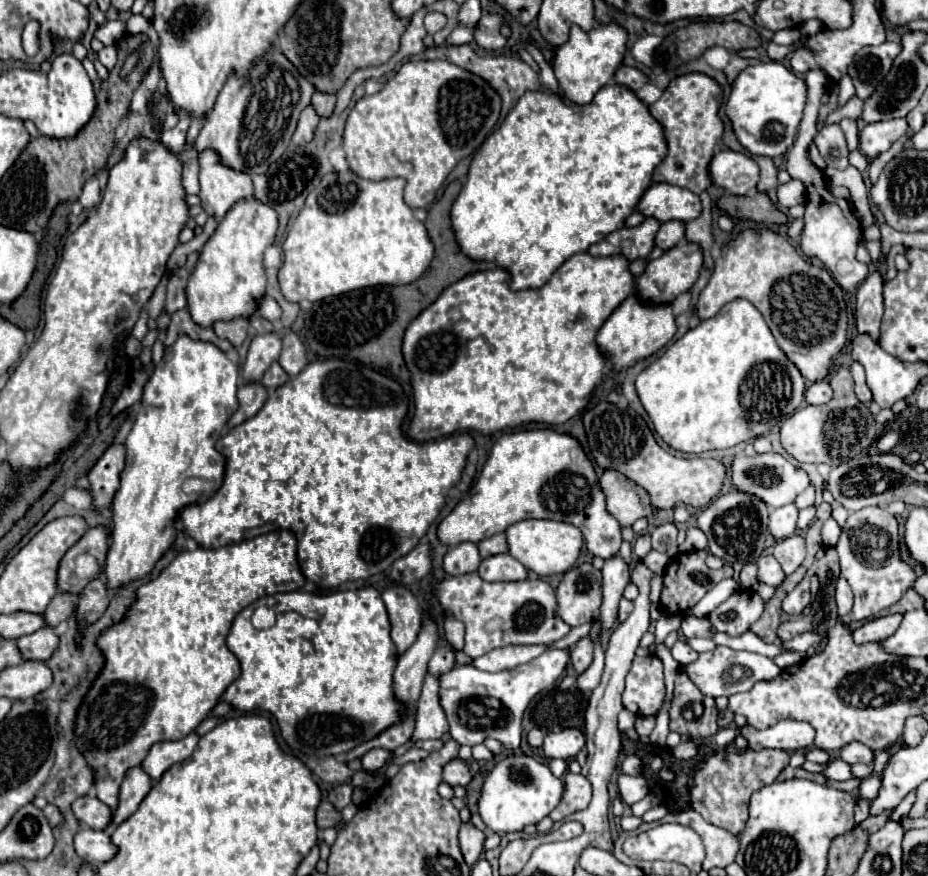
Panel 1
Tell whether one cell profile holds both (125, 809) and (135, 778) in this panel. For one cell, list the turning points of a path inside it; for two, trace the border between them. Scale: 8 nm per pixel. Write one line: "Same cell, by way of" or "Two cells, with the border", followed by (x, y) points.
Same cell, by way of (135, 799)

